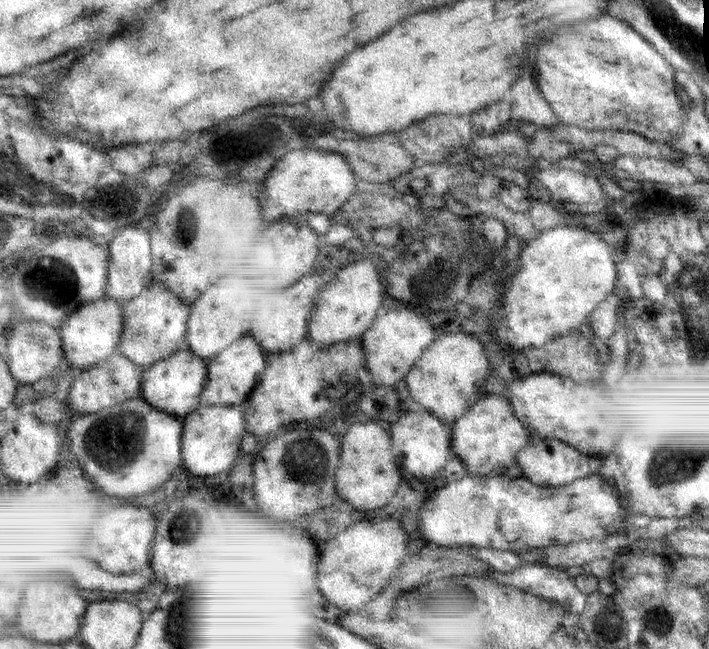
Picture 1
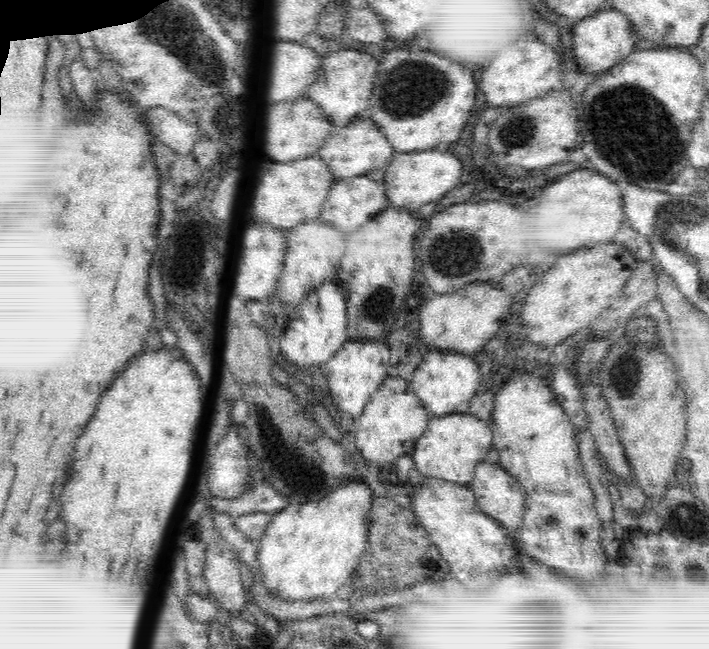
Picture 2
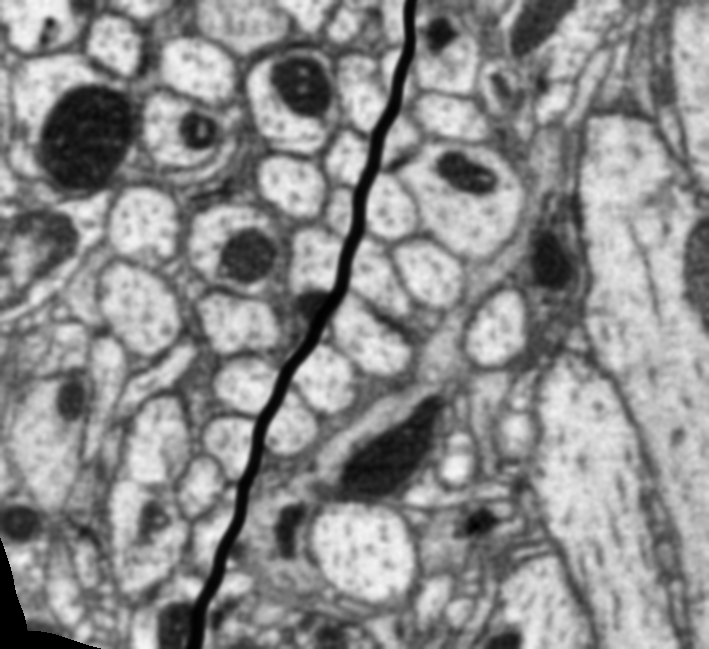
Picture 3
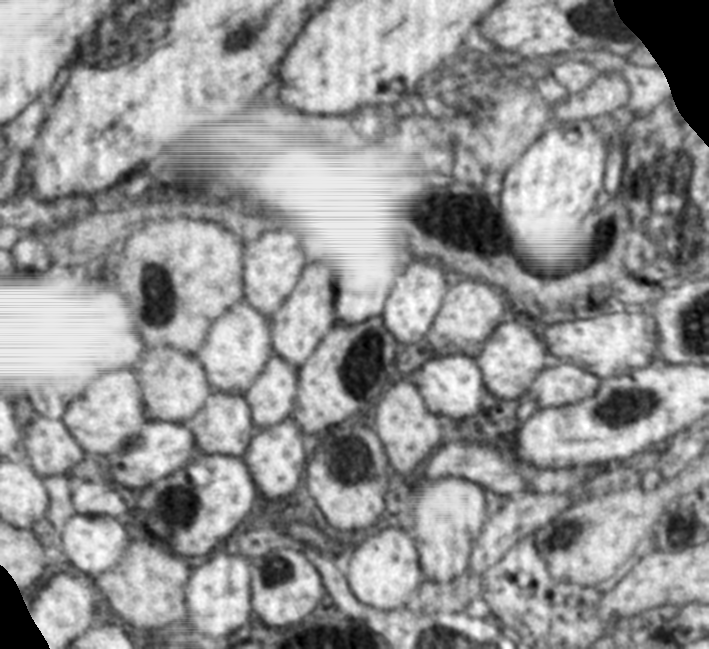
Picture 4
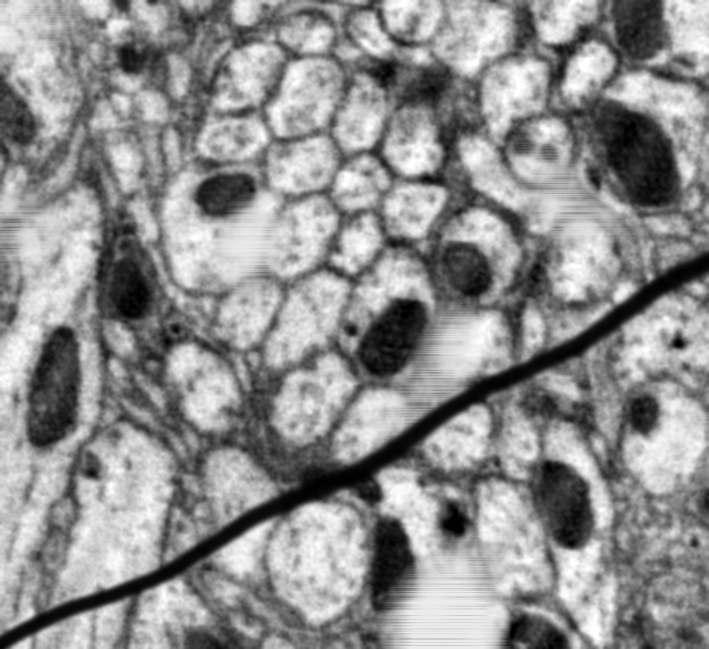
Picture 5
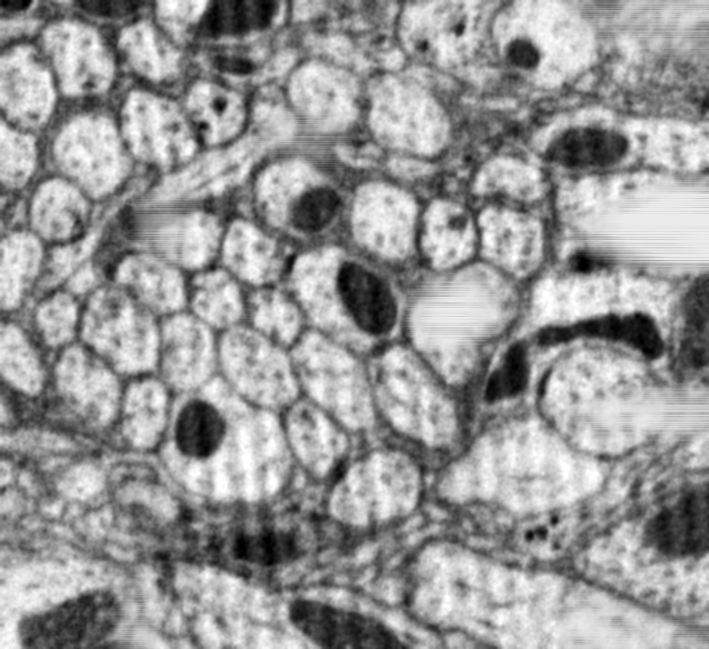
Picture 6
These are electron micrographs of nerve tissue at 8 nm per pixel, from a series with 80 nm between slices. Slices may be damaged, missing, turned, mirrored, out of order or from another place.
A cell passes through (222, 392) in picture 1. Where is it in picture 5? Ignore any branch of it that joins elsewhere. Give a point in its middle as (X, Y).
(356, 247)

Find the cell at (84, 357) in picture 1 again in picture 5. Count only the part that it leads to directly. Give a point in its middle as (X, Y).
(303, 102)

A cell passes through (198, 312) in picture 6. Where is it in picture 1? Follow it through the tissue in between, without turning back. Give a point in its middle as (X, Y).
(175, 385)

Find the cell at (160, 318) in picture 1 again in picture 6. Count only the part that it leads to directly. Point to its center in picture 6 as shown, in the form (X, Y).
(189, 358)

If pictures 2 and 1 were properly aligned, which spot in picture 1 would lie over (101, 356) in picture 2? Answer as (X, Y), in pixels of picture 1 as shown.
(330, 49)

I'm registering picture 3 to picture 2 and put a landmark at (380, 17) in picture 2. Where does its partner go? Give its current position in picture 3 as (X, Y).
(329, 7)

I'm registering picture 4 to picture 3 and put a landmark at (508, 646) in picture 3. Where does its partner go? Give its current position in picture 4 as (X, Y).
(579, 15)

